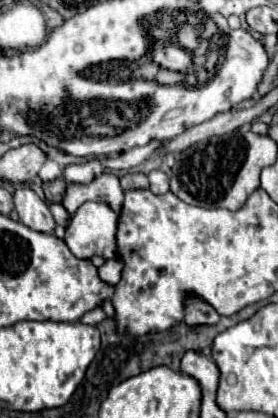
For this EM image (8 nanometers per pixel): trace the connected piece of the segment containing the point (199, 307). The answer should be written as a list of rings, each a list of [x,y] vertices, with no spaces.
[[[189,295],[185,299],[183,319],[187,325],[215,325],[219,321],[219,313],[201,297]]]

